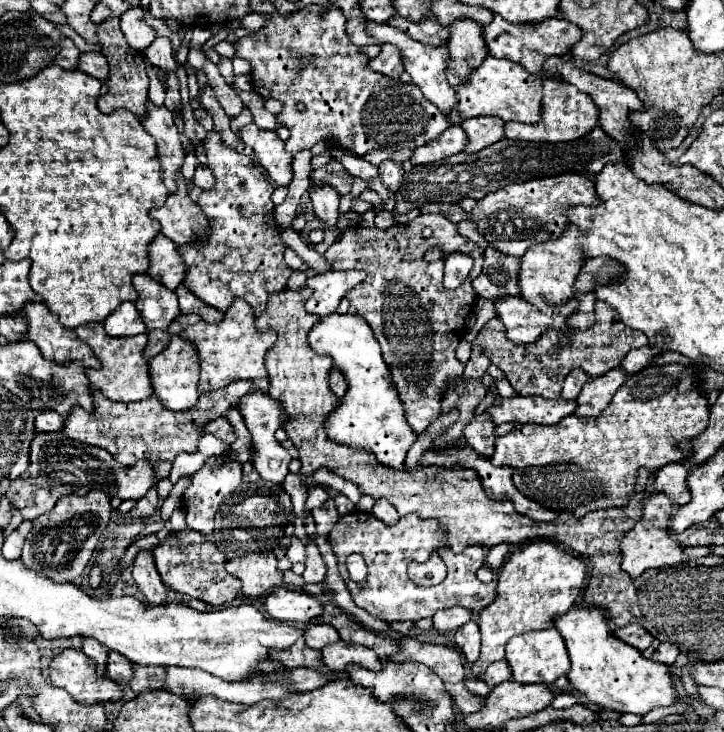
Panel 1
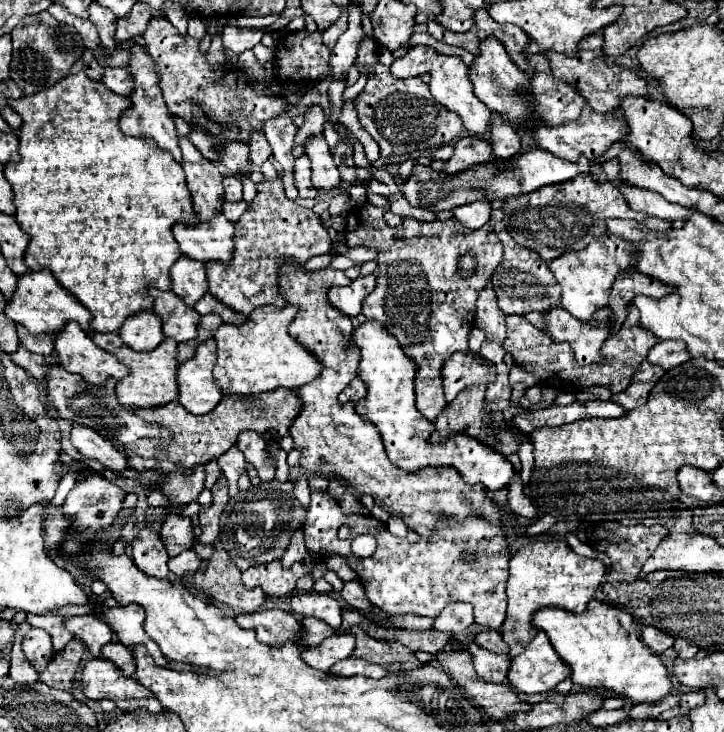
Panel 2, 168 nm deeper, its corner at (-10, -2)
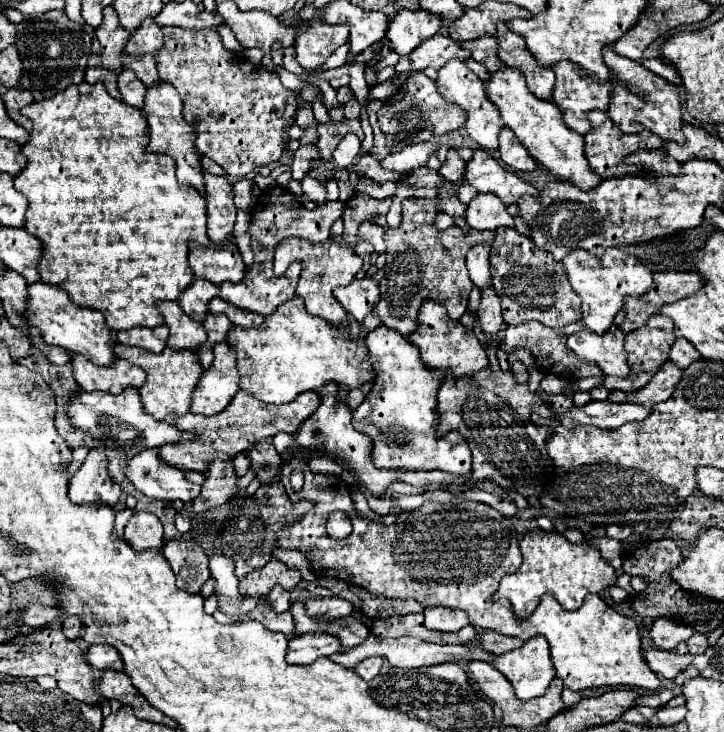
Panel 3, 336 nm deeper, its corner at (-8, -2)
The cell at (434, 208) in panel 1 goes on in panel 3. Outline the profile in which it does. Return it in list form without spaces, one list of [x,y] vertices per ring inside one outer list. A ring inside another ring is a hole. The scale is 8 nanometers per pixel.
[[[476,195],[468,205],[466,205],[466,223],[472,229],[484,231],[490,229],[494,231],[496,227],[514,227],[512,217],[506,211],[506,205],[502,205],[502,201],[496,195]]]

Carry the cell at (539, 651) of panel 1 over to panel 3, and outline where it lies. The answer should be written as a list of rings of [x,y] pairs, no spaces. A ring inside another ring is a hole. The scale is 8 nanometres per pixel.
[[[542,635],[528,639],[520,649],[496,657],[494,667],[514,685],[516,697],[522,701],[544,695],[556,677],[548,641]]]

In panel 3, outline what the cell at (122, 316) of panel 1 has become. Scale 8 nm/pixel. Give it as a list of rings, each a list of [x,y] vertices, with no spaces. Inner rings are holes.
[[[158,325],[158,327],[132,327],[132,329],[116,333],[116,339],[122,345],[140,347],[140,349],[146,349],[146,351],[152,351],[152,353],[164,351],[166,337],[168,337],[168,327],[166,325]]]

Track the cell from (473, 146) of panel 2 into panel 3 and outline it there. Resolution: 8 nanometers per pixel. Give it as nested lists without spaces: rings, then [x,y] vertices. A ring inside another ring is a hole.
[[[476,149],[474,157],[466,163],[464,183],[472,185],[478,193],[494,193],[504,205],[516,203],[522,195],[538,197],[540,193],[536,187],[496,161],[486,149]]]

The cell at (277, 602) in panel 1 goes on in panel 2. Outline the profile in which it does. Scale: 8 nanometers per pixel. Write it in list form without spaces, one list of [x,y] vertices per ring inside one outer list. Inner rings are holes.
[[[300,593],[292,597],[290,607],[296,617],[316,617],[334,629],[338,629],[342,623],[342,605],[330,595]]]

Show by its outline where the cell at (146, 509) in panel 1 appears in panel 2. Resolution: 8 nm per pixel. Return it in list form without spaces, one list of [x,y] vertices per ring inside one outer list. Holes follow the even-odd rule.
[[[170,513],[166,521],[162,523],[160,537],[164,541],[164,547],[170,557],[180,555],[186,549],[194,547],[194,533],[192,533],[192,523],[188,517],[174,515]]]

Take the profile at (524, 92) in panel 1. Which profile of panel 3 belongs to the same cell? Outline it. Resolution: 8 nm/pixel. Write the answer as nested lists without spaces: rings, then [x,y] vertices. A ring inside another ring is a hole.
[[[558,61],[552,65],[552,71],[556,75],[556,83],[552,89],[552,101],[558,105],[558,109],[562,111],[562,119],[564,125],[570,127],[572,131],[586,135],[586,131],[590,131],[590,123],[586,119],[584,113],[588,113],[590,109],[600,109],[606,111],[608,103],[610,103],[610,93],[612,93],[612,85],[610,83],[600,83],[598,79],[590,77],[590,75],[582,75],[582,67],[578,67],[576,63],[566,63],[566,61]]]

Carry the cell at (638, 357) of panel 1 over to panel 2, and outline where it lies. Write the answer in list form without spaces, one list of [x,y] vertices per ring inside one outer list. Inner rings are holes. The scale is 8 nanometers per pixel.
[[[660,341],[648,353],[648,361],[654,365],[660,365],[664,369],[678,367],[678,365],[686,363],[688,359],[690,359],[688,349],[680,341]]]

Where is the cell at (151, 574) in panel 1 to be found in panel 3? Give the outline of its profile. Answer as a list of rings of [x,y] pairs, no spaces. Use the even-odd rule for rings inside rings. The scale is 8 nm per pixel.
[[[134,513],[124,529],[126,543],[136,551],[160,551],[164,543],[162,523],[152,513]]]

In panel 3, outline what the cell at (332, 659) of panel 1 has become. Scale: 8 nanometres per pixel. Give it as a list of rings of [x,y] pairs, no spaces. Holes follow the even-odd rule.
[[[306,633],[298,639],[288,641],[288,663],[292,665],[312,665],[320,657],[330,657],[342,651],[338,637],[328,633]]]

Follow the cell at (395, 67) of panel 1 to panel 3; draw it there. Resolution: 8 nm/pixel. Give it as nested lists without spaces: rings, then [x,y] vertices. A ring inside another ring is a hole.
[[[434,35],[422,41],[410,55],[400,57],[398,65],[394,67],[396,73],[410,73],[410,71],[424,71],[428,67],[442,67],[450,59],[466,59],[470,51],[462,49],[454,39],[448,35]]]

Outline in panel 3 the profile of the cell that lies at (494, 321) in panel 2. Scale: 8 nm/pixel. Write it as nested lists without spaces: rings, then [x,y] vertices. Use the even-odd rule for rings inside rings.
[[[476,245],[468,251],[466,257],[466,265],[470,271],[470,279],[474,281],[474,285],[482,291],[484,287],[492,287],[492,275],[490,275],[490,245]]]

